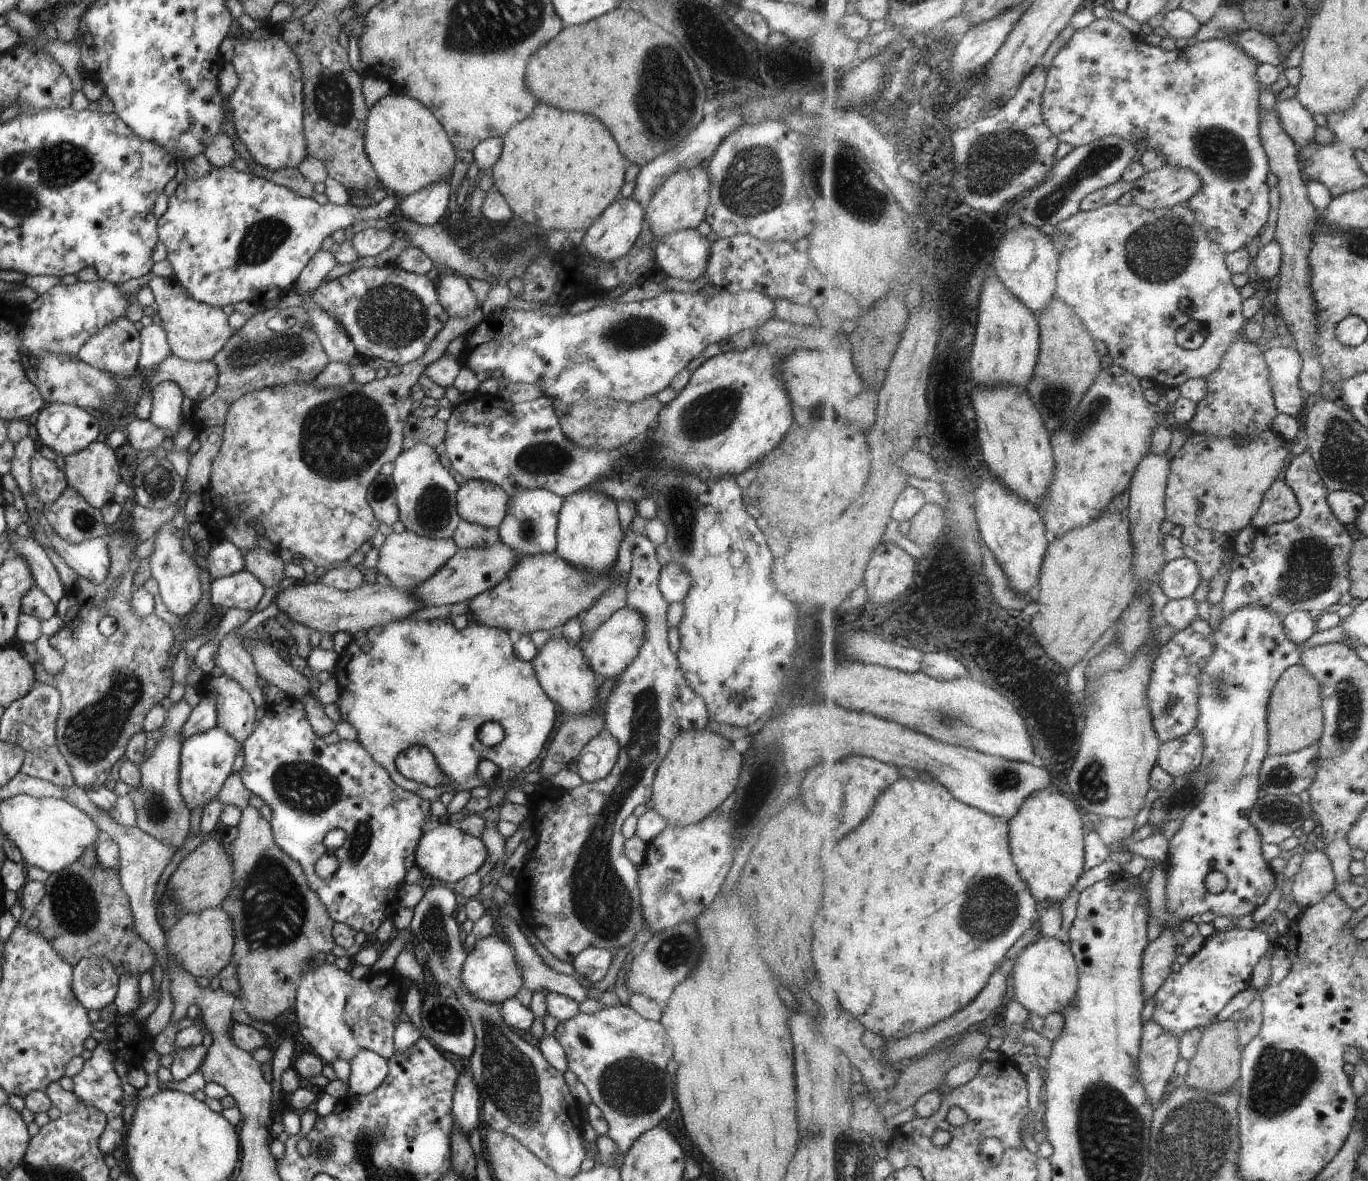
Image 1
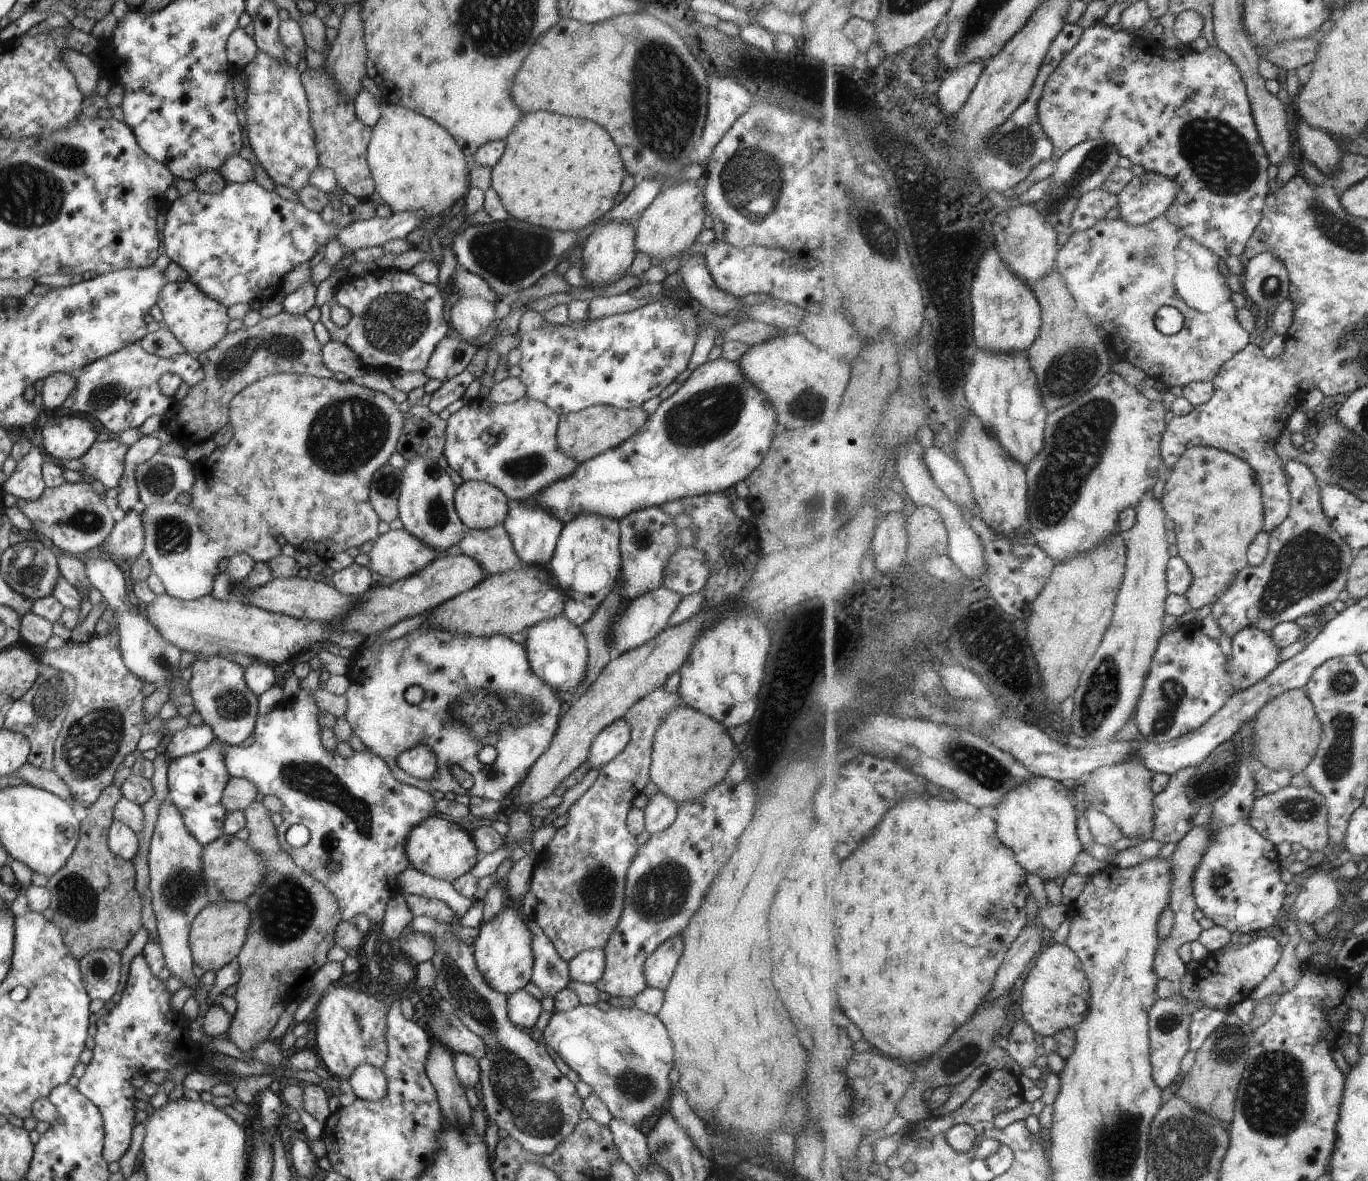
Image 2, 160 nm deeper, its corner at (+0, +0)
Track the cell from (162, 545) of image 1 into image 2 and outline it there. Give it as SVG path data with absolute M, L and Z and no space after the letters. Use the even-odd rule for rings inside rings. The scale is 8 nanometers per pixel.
M275 373L274 375L265 375L263 378L249 383L229 401L228 422L233 431L229 442L220 447L215 447L212 453L207 454L207 457L199 458L193 463L194 479L187 492L190 496L188 504L179 504L173 500L168 503L140 506L140 520L144 532L142 552L149 561L151 572L155 573L163 583L165 593L170 597L184 601L209 595L213 579L219 573L217 562L221 558L229 558L231 555L243 553L251 557L256 563L266 563L280 554L277 536L283 536L295 550L309 550L325 562L335 553L345 552L351 546L358 548L367 540L375 540L379 535L377 533L379 519L369 502L371 473L377 467L387 463L389 456L395 452L403 419L403 413L397 409L397 405L391 398L384 393L362 386L360 381L340 382L332 378L322 379L309 375L296 375L295 373Z

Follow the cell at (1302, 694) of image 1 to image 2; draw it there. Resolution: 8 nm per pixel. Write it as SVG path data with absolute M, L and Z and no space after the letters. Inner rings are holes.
M1292 690L1271 701L1255 720L1254 752L1261 766L1301 774L1314 761L1322 744L1322 722L1306 691Z

